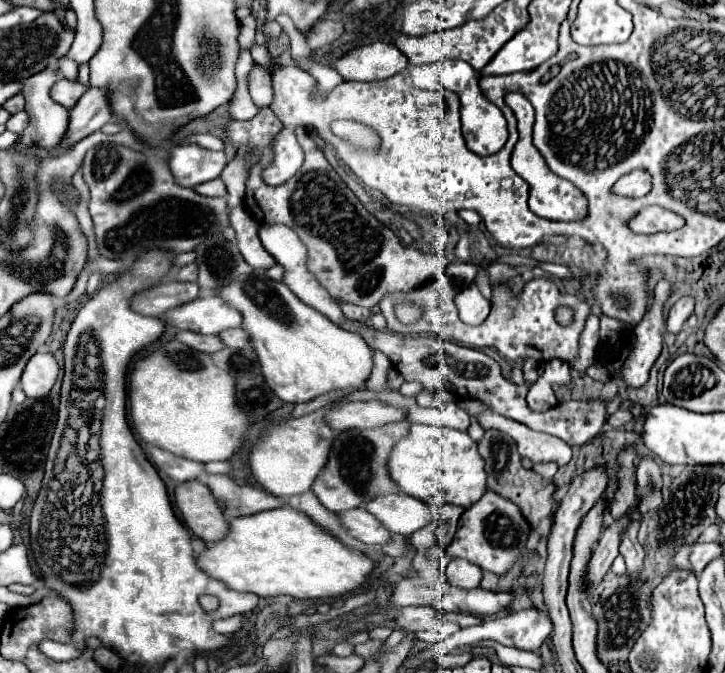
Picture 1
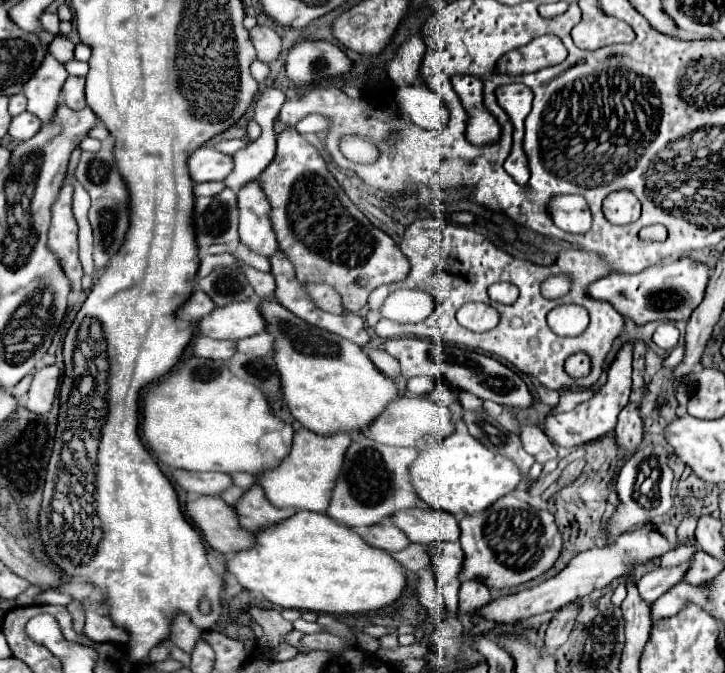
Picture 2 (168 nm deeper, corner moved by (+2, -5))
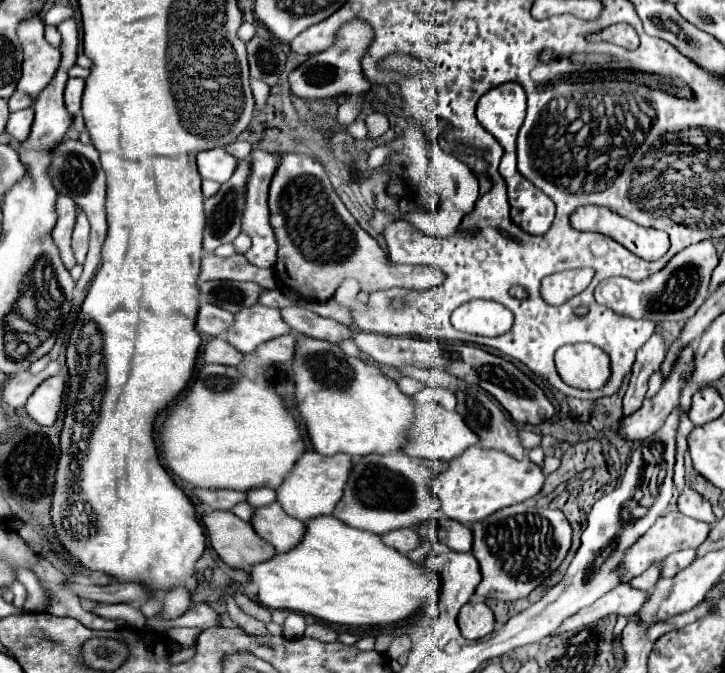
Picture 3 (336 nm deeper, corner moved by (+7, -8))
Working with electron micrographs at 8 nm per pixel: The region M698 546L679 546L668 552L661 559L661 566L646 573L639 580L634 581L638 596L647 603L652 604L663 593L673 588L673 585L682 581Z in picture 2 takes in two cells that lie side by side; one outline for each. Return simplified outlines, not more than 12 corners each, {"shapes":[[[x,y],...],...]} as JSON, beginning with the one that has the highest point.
{"shapes":[[[679,546],[661,559],[662,568],[690,562],[698,546]],[[690,562],[654,568],[634,581],[638,596],[652,604],[682,581]]]}

